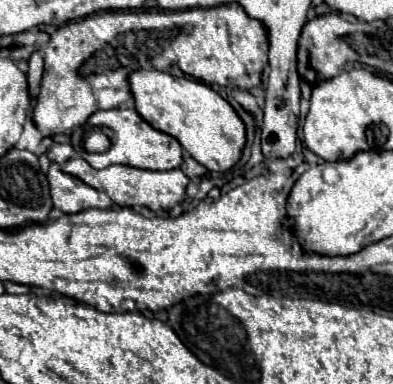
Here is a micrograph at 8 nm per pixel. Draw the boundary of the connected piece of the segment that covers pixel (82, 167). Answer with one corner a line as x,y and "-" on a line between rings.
69,157
61,169
73,177
79,177
79,181
83,181
93,189
105,191
107,197
119,207
141,205
154,212
169,211
175,205
182,203
186,199
186,189
190,183
187,182
187,177
181,168
169,169
169,171
143,171
143,169
113,163
101,171
95,171
87,161
79,157

